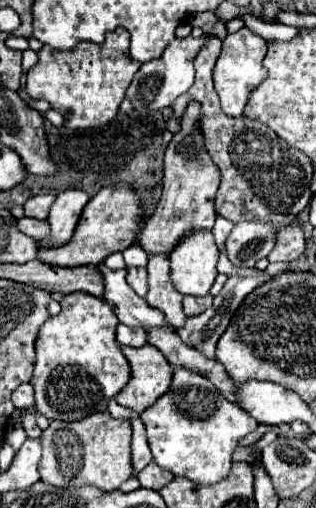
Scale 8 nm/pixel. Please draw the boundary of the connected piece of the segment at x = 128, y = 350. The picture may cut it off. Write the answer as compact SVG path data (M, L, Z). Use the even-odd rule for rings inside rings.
M152 345L144 347L122 347L130 363L130 381L116 395L116 401L134 413L142 413L148 409L160 395L164 395L172 381L172 365L156 351Z

